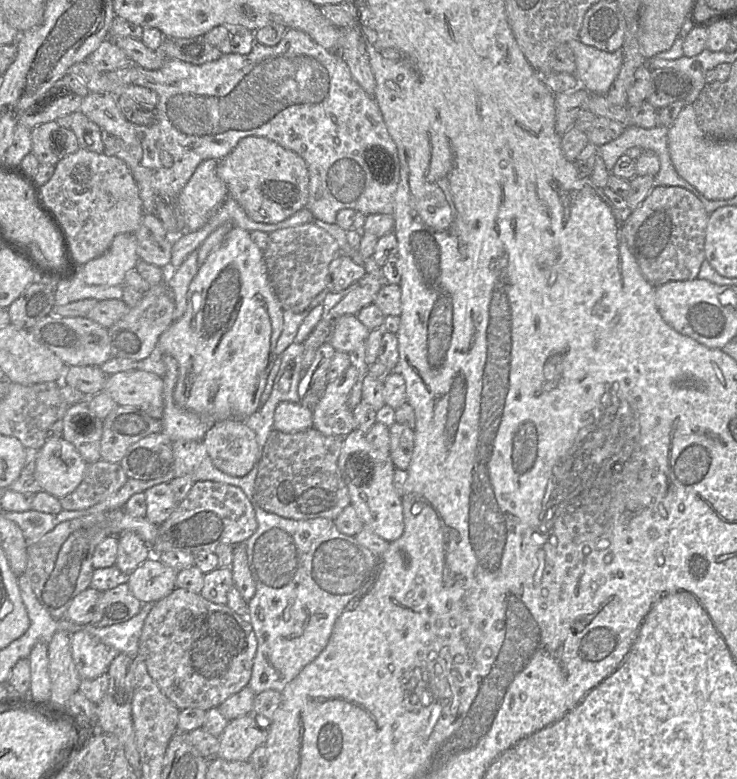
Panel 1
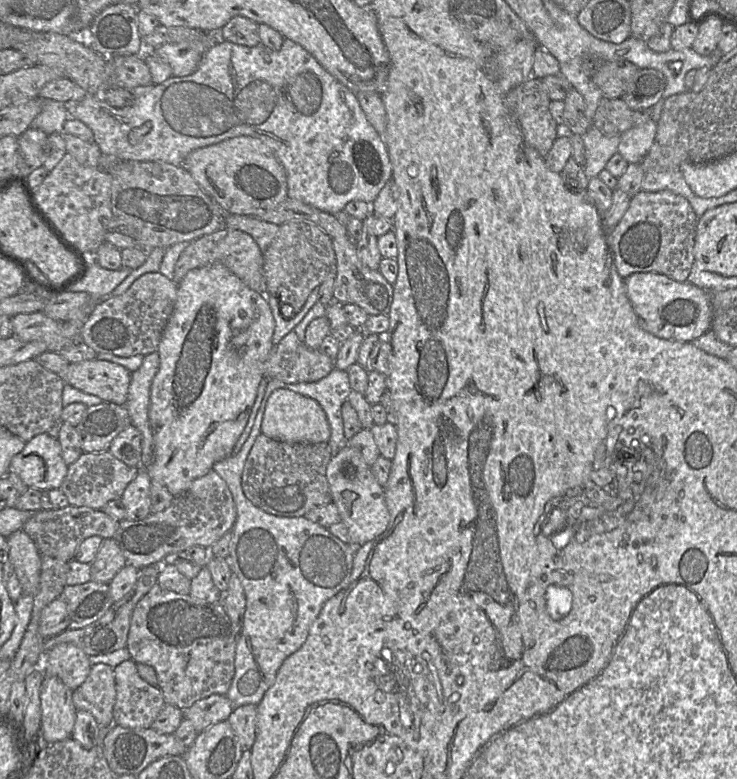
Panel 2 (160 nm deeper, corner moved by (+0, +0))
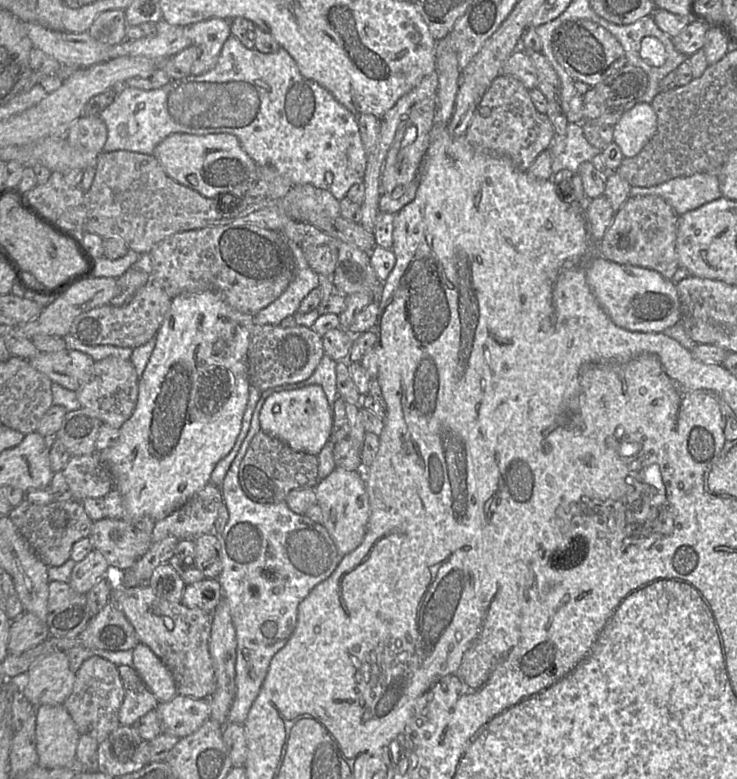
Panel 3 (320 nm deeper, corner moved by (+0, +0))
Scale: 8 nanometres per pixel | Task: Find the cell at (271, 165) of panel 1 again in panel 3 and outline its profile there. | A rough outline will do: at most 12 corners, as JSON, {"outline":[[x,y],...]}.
{"outline":[[174,133],[153,156],[210,199],[240,199],[257,164],[231,134]]}

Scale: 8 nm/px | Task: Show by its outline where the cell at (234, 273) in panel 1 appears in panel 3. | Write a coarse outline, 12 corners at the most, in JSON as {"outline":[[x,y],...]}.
{"outline":[[182,293],[97,452],[122,520],[210,482],[249,399],[254,316]]}

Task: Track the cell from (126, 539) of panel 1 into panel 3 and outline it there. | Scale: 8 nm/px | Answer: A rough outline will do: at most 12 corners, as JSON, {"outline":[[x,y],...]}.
{"outline":[[103,554],[76,562],[69,586],[85,594],[106,577]]}

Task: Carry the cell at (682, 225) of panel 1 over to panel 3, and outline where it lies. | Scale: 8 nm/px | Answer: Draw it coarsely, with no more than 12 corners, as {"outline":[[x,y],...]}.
{"outline":[[659,196],[629,197],[596,248],[671,280],[678,217]]}

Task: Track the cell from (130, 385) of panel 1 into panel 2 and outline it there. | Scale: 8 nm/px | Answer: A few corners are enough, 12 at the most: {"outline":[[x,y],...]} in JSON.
{"outline":[[97,359],[70,363],[66,384],[127,404],[131,372]]}

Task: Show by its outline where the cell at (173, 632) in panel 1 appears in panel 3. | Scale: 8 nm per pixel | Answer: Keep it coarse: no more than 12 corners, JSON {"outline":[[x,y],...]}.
{"outline":[[110,576],[122,611],[171,672],[177,694],[209,698],[212,614]]}

